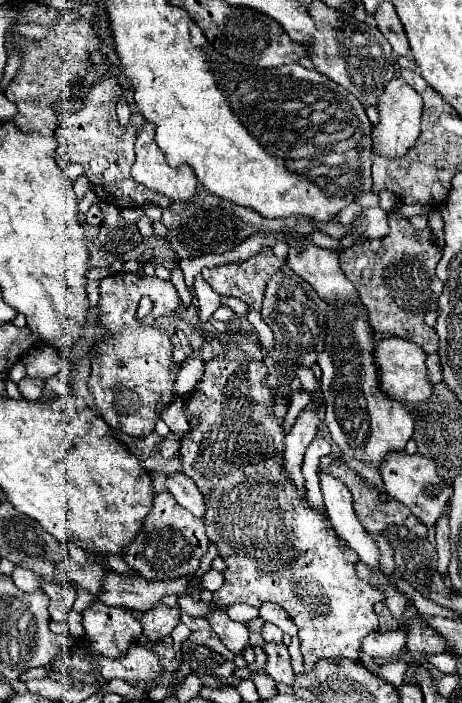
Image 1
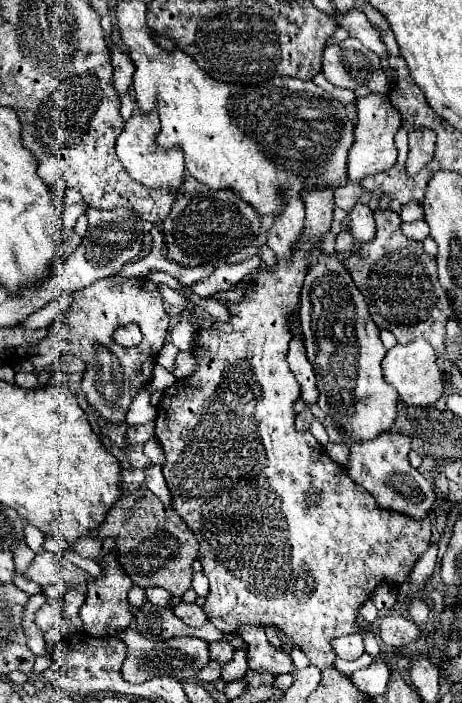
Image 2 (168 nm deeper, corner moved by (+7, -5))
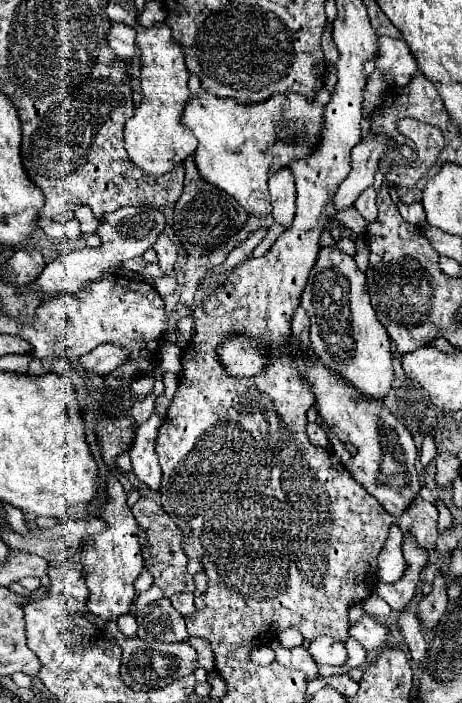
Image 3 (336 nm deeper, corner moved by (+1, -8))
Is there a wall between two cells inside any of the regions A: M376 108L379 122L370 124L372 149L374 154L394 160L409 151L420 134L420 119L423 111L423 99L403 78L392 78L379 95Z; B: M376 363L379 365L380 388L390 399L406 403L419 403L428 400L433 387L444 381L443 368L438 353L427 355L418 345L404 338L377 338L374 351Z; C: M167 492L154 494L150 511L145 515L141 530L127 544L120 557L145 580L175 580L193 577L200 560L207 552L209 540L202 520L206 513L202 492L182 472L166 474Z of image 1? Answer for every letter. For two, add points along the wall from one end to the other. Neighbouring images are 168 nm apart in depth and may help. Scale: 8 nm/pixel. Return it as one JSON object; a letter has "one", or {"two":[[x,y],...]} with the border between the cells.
{"A":"one","B":{"two":[[428,355],[425,364],[428,378],[434,384]]},"C":{"two":[[167,491],[192,515],[201,519]]}}

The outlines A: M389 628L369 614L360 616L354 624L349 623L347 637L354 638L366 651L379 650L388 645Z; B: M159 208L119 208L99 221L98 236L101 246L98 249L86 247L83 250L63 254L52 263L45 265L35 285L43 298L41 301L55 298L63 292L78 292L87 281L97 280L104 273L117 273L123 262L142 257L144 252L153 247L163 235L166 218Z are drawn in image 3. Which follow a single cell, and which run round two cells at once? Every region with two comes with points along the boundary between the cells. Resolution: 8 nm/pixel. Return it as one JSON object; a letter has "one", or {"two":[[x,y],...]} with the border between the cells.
{"A":"one","B":"one"}

